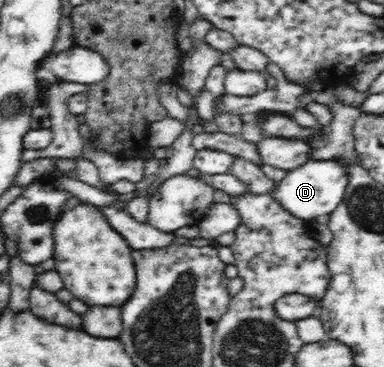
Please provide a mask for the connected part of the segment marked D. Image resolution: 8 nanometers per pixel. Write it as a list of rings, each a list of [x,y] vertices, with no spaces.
[[[313,160],[288,171],[277,183],[270,198],[276,199],[291,215],[313,222],[323,216],[329,216],[344,199],[348,187],[348,171],[336,160]]]

